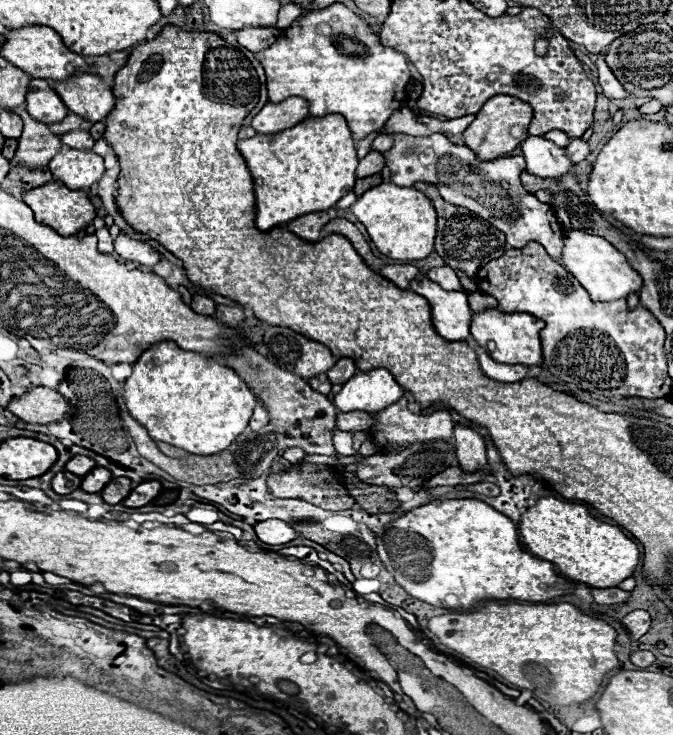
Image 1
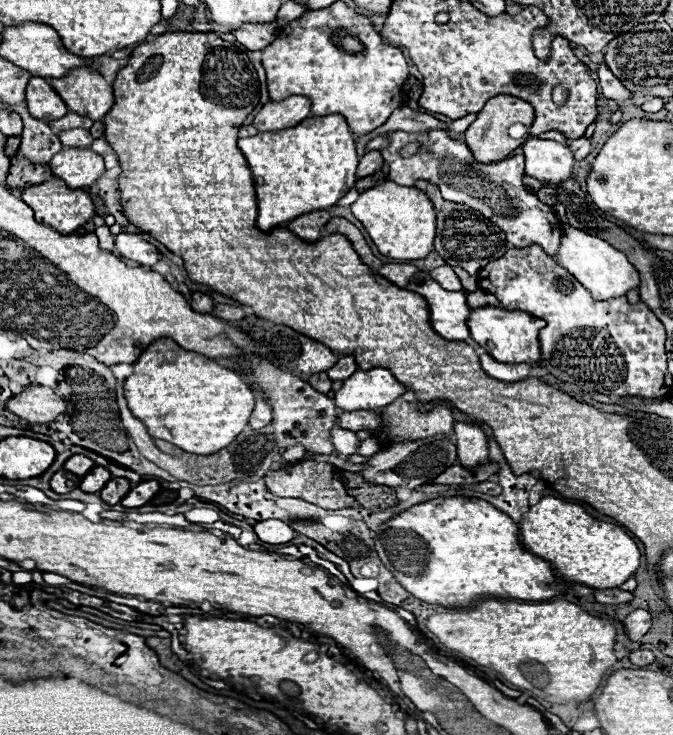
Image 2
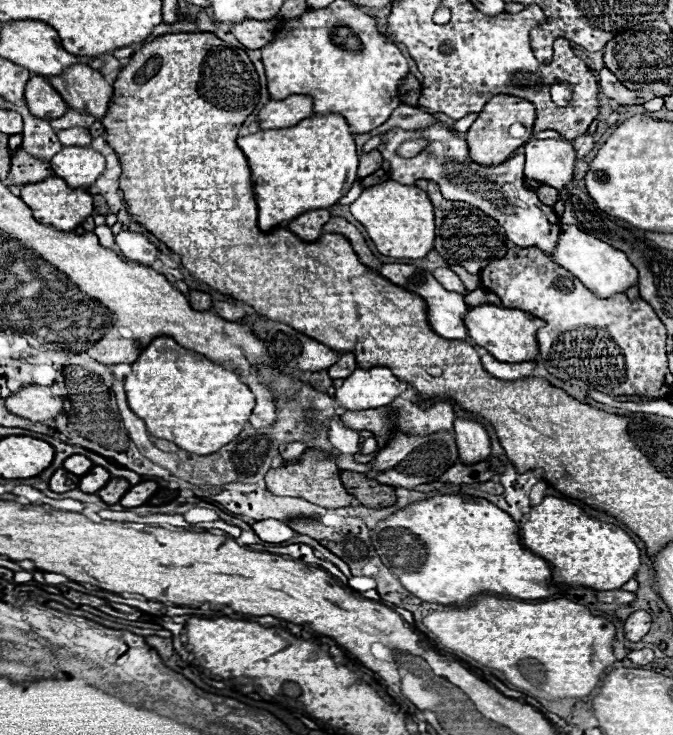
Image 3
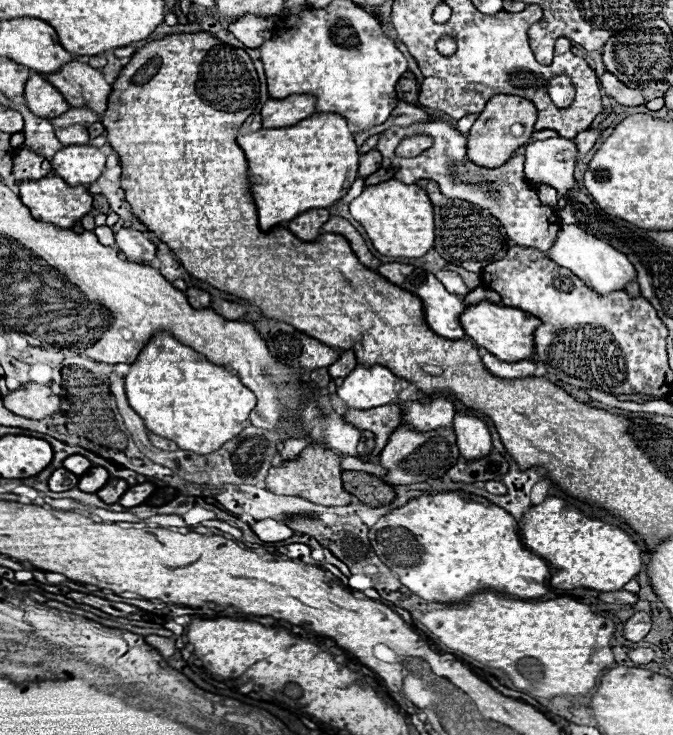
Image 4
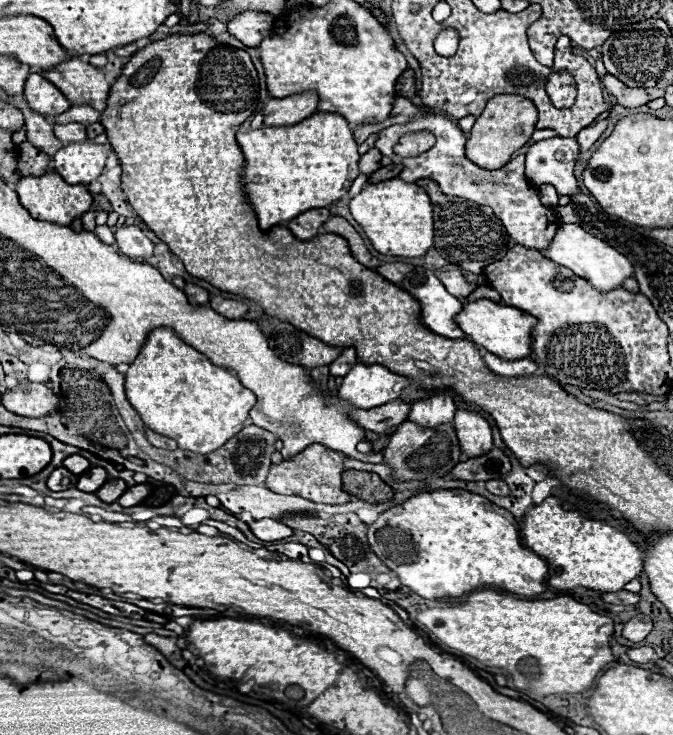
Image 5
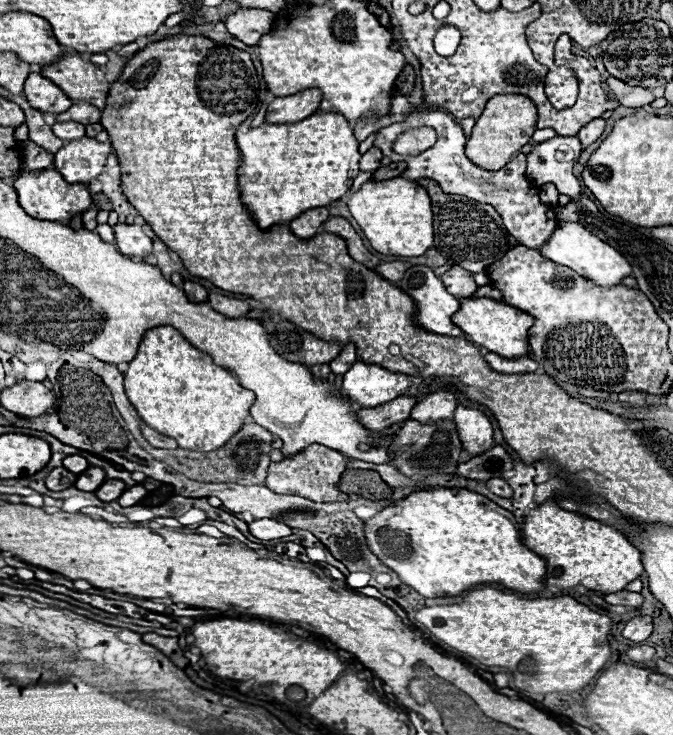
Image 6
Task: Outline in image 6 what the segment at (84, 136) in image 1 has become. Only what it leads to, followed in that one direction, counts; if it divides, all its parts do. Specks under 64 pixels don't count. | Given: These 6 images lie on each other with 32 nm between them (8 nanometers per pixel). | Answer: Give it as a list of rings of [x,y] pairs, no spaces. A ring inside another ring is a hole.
[[[68,120],[68,122],[54,122],[52,130],[54,130],[54,134],[56,134],[58,138],[62,138],[62,140],[66,140],[66,142],[84,136],[84,124],[74,122],[74,120]]]

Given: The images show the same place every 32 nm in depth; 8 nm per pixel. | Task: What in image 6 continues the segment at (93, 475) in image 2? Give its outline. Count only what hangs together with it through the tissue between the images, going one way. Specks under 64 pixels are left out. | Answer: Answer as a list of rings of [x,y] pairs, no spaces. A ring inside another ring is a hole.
[[[86,468],[80,476],[78,476],[78,480],[76,480],[76,488],[78,490],[84,490],[84,492],[96,492],[102,484],[104,484],[104,480],[106,480],[106,476],[104,476],[104,470],[102,468]]]

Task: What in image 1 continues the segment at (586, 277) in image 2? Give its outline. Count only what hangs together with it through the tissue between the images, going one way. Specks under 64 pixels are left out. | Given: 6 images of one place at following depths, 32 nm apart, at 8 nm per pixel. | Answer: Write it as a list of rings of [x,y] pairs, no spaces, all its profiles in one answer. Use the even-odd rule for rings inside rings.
[[[566,230],[562,256],[558,262],[578,278],[578,282],[590,292],[590,298],[594,302],[612,302],[616,298],[626,298],[630,292],[638,292],[642,286],[640,274],[628,264],[622,252],[618,252],[608,240],[586,234],[582,230]]]

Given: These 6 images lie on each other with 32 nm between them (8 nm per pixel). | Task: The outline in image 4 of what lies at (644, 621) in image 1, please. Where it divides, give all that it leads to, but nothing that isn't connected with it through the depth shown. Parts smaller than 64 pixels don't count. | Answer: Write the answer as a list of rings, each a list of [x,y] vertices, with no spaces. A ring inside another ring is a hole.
[[[636,612],[626,624],[624,624],[624,638],[630,642],[640,642],[650,632],[652,620],[646,612]]]

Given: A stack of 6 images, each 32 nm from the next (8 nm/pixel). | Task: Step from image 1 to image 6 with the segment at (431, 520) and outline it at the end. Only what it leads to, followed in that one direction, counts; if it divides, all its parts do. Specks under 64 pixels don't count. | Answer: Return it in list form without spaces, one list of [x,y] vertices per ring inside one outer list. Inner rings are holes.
[[[434,486],[428,490],[416,490],[402,500],[382,508],[374,518],[364,522],[364,534],[370,550],[392,568],[400,580],[412,586],[418,594],[426,598],[456,596],[484,582],[496,582],[516,592],[540,592],[546,574],[546,562],[528,550],[520,536],[520,524],[514,514],[500,508],[482,494],[470,492],[466,488],[444,488]]]

